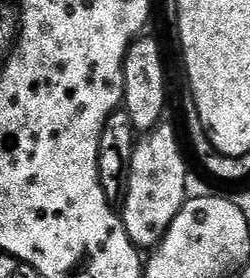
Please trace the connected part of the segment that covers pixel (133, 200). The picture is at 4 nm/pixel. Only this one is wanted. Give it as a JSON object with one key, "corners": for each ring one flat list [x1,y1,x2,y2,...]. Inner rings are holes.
{"corners":[[167,122,151,128,135,143,130,178,126,181,126,199,120,205,120,215,128,238,140,250,153,250,172,226,176,214,186,205,186,160,178,145,178,136]]}

